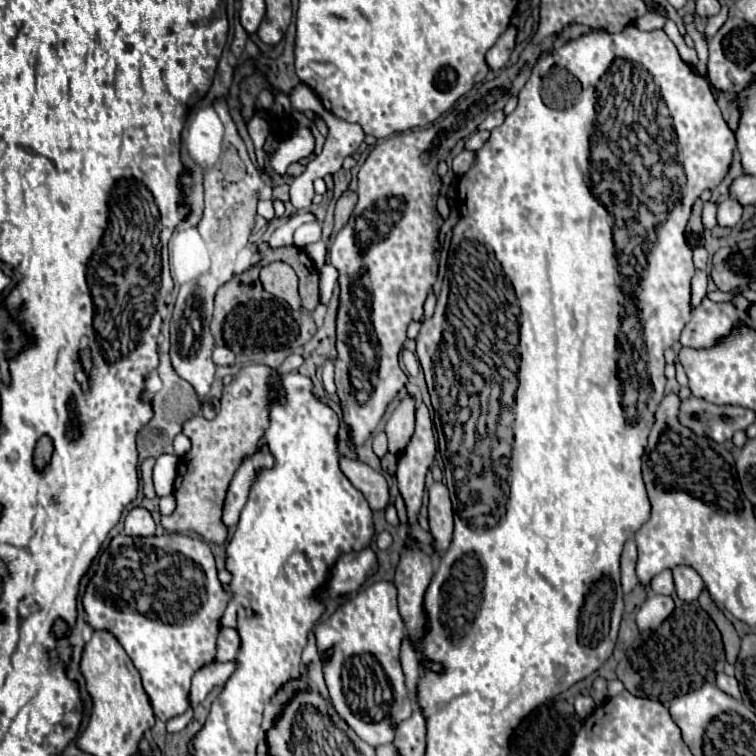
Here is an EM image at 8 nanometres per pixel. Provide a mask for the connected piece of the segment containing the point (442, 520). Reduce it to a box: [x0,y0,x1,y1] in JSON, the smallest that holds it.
[428,483,452,553]

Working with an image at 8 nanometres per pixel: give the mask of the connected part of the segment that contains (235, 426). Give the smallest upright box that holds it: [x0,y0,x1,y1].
[160,365,272,543]

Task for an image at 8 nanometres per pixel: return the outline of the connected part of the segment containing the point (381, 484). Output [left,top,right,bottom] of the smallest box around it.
[340,457,390,511]

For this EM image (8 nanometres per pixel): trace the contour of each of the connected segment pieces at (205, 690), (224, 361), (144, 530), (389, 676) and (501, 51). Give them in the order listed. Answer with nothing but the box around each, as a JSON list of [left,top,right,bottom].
[[190,663,234,707],[212,347,234,365],[124,507,154,537],[314,581,412,747],[486,27,516,71]]

